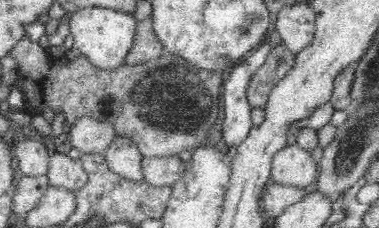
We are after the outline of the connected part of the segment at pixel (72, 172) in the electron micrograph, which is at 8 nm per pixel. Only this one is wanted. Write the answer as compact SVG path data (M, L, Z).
M59 152L50 156L47 173L51 185L72 191L77 191L88 181L86 167L82 165L82 162Z

